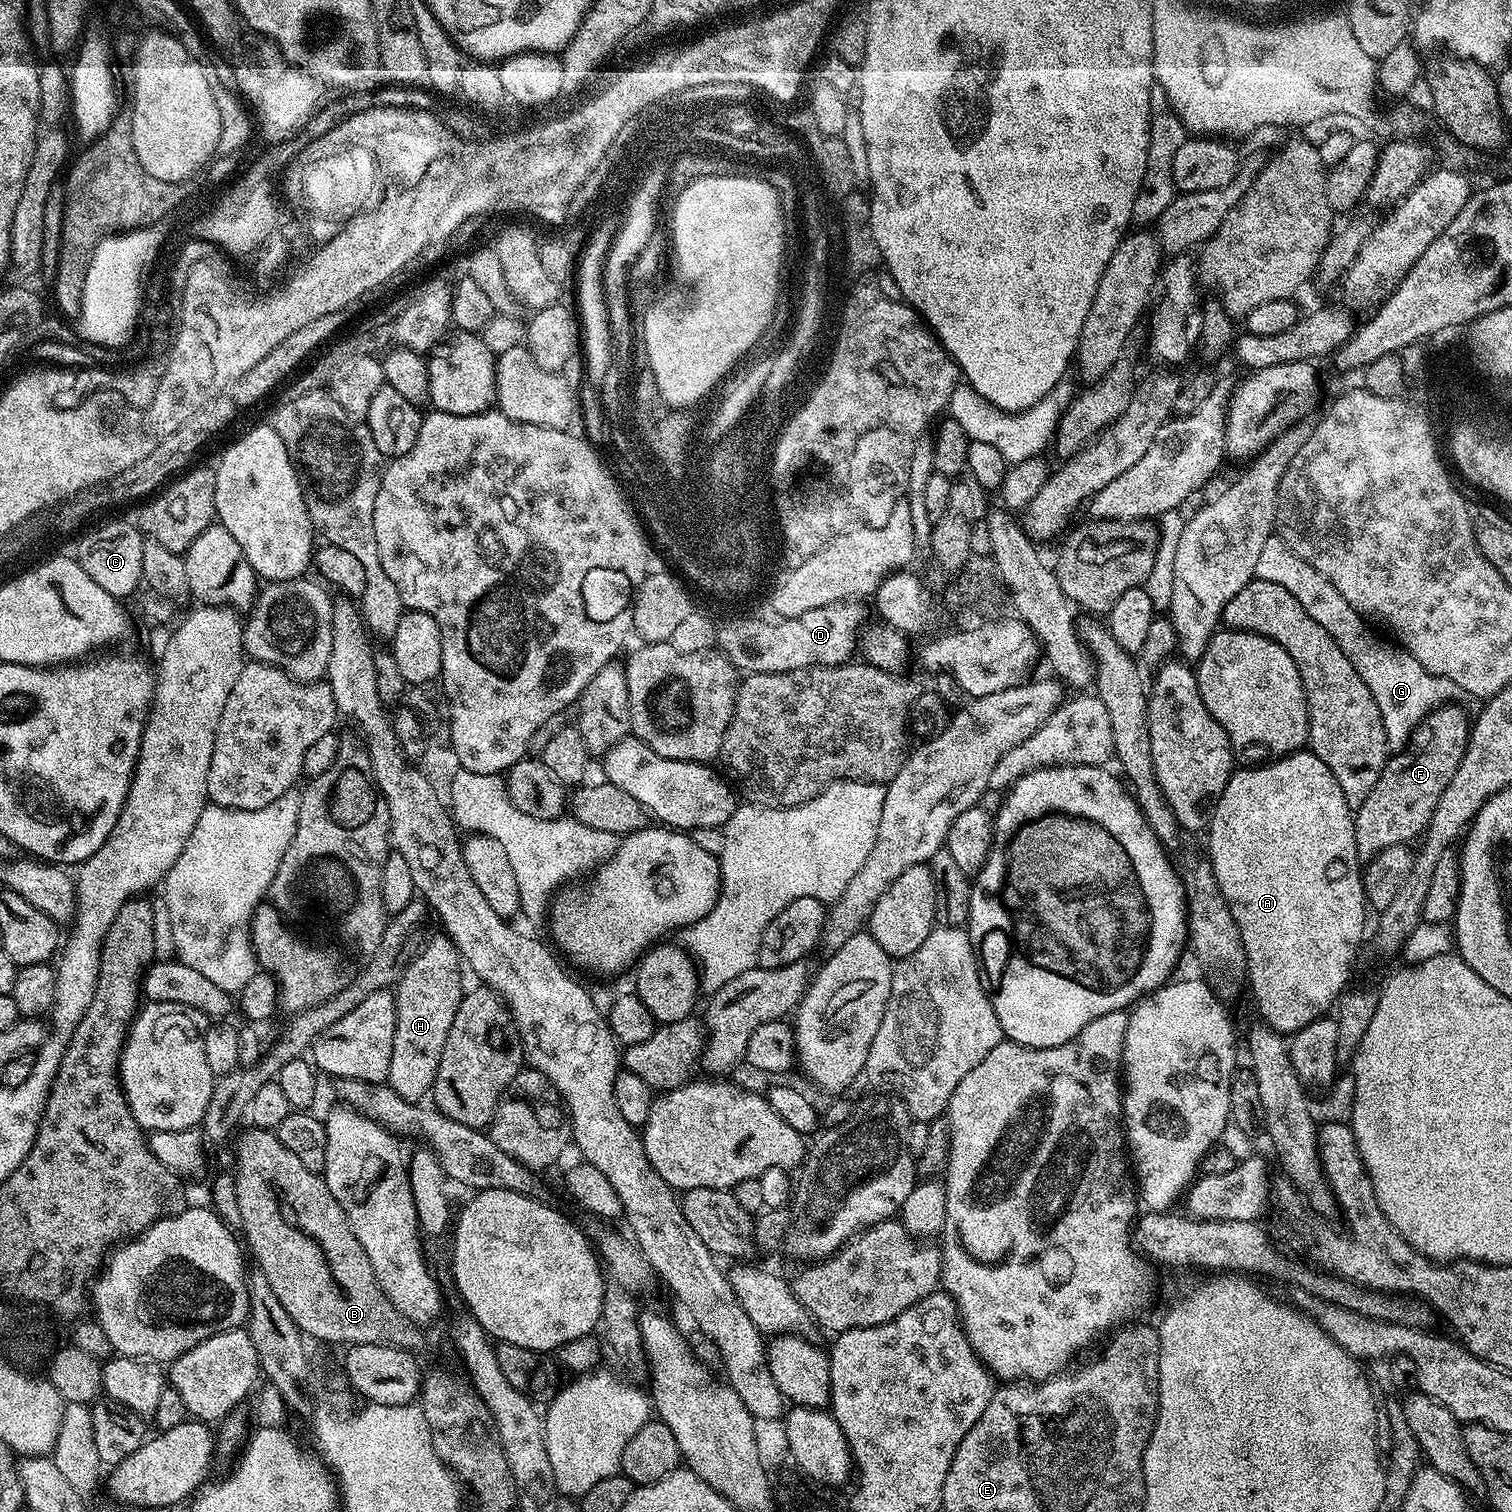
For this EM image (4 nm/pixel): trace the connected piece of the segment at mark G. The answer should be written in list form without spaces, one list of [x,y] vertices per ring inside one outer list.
[[[1273,534],[1263,543],[1255,579],[1274,582],[1274,586],[1282,586],[1286,590],[1290,590],[1290,594],[1294,594],[1294,598],[1298,598],[1298,602],[1302,602],[1302,610],[1306,610],[1306,614],[1310,614],[1310,618],[1314,618],[1314,622],[1318,622],[1318,626],[1322,626],[1322,630],[1326,630],[1326,634],[1330,634],[1330,638],[1334,638],[1334,642],[1338,642],[1342,654],[1346,654],[1346,658],[1350,658],[1350,666],[1354,666],[1354,670],[1358,670],[1358,678],[1362,678],[1362,682],[1366,682],[1370,694],[1374,694],[1374,702],[1378,702],[1376,712],[1380,715],[1380,726],[1386,734],[1389,753],[1395,754],[1401,751],[1411,740],[1412,733],[1415,732],[1417,726],[1434,709],[1459,701],[1458,698],[1461,699],[1460,687],[1454,682],[1450,682],[1450,678],[1430,674],[1430,670],[1422,667],[1403,648],[1394,646],[1394,649],[1390,650],[1386,645],[1379,644],[1378,641],[1370,638],[1368,630],[1364,626],[1365,619],[1356,608],[1350,606],[1350,602],[1346,602],[1346,598],[1342,598],[1342,594],[1338,594],[1338,590],[1334,590],[1334,586],[1326,578],[1322,578],[1322,574],[1318,574],[1318,570],[1314,570],[1314,566],[1310,566],[1310,562],[1298,558],[1298,554],[1294,554],[1294,550],[1290,550],[1290,546],[1286,546],[1286,542],[1280,535]]]

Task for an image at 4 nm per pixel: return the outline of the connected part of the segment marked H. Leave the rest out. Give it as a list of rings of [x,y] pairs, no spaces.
[[[447,934],[429,935],[416,957],[408,963],[394,985],[396,1025],[394,1026],[394,1054],[390,1054],[390,1070],[386,1083],[412,1104],[420,1104],[423,1096],[432,1091],[438,1062],[442,1062],[442,1046],[446,1034],[458,1014],[466,985],[460,981],[462,961],[455,944]]]

